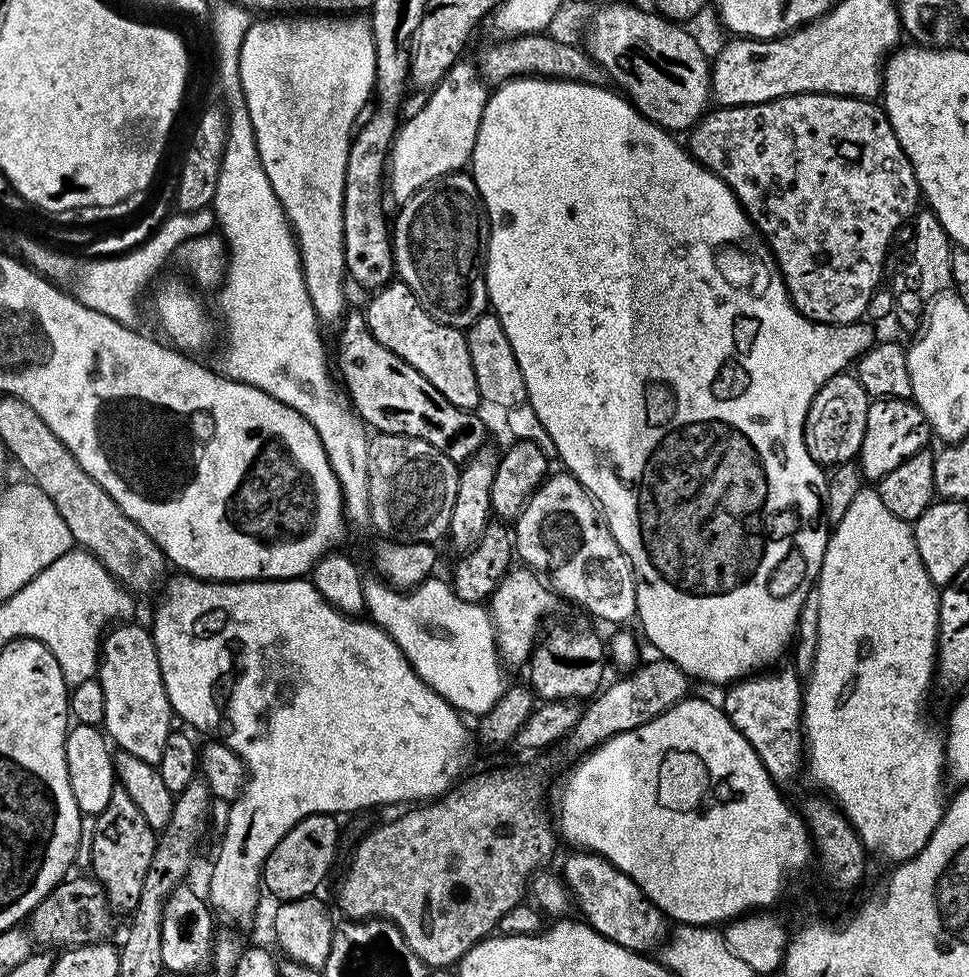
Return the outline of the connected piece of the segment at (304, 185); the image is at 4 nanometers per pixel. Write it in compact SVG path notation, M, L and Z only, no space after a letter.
M276 14L271 18L260 18L257 24L256 21L249 23L246 38L242 38L240 85L244 91L244 101L248 107L250 122L254 126L254 138L258 146L258 158L262 162L262 170L266 170L266 178L270 178L270 186L274 186L274 194L284 208L284 215L288 217L288 223L292 227L294 239L300 250L300 264L304 268L304 281L306 282L306 290L310 294L310 302L314 306L321 325L328 326L336 319L337 323L346 312L346 307L344 308L344 280L346 281L344 183L346 182L346 166L348 165L348 145L352 142L354 125L361 119L360 111L363 110L368 96L370 100L376 86L376 55L374 54L372 25L360 14Z

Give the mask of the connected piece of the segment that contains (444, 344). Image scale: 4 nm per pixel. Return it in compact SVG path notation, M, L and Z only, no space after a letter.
M389 282L371 293L372 301L366 309L366 317L371 334L382 346L398 358L410 362L438 394L450 398L454 406L476 410L481 407L478 382L474 378L474 366L470 366L470 346L468 337L461 329L438 322L418 302L410 286L399 282Z

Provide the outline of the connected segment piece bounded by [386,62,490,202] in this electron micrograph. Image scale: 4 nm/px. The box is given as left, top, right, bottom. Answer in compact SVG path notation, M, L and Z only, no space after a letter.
M457 62L449 69L427 93L425 105L418 110L418 114L405 119L396 129L392 150L386 157L386 192L391 199L393 196L396 202L409 200L415 192L422 190L422 186L448 176L451 172L459 172L469 167L474 142L478 138L478 126L482 122L489 95L489 85L482 79L475 63Z

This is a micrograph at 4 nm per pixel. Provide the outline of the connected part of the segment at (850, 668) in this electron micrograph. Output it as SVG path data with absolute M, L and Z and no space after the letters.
M861 490L854 498L854 502L850 503L850 508L843 515L842 520L835 524L831 529L828 545L826 546L826 554L822 558L822 566L820 567L820 575L814 585L814 604L816 600L816 653L812 656L812 673L806 676L804 689L804 718L802 727L804 729L804 743L806 745L806 772L812 775L812 780L821 788L821 793L827 794L834 801L837 808L843 812L845 818L852 823L852 829L858 834L858 838L863 842L865 849L869 853L881 852L886 859L891 862L903 862L914 858L926 846L926 842L930 842L930 834L934 834L934 830L940 825L940 819L944 816L946 807L946 796L944 800L944 780L946 781L946 740L943 735L940 736L927 724L926 721L920 720L924 716L924 699L928 696L928 687L933 686L934 677L937 675L937 640L939 638L939 598L940 592L938 586L930 578L930 574L926 574L926 566L922 566L922 558L918 558L918 546L914 542L914 534L912 533L913 525L907 520L898 518L898 514L890 514L890 510L886 510L882 498L875 490Z

